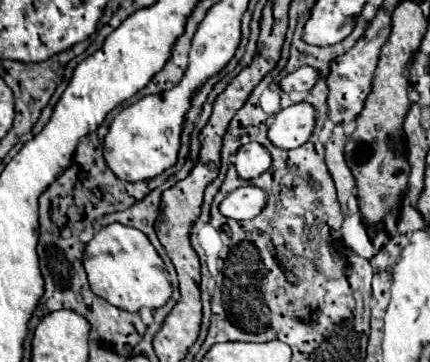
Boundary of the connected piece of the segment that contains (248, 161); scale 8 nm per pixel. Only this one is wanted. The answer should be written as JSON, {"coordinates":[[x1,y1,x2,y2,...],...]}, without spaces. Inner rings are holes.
{"coordinates":[[248,143,248,145,242,145,242,149,238,149,234,165,242,179,252,181,272,165,272,157,266,151,266,147,262,147,260,143]]}

